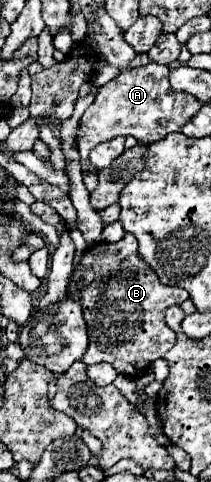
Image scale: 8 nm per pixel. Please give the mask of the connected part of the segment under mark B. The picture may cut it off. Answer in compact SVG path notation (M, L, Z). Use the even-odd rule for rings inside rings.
M126 234L114 244L90 246L70 274L68 288L70 296L82 302L82 312L88 324L90 346L82 358L86 366L108 362L118 374L138 378L154 360L162 358L174 346L176 334L166 326L164 312L166 308L188 300L188 292L160 284L156 272L140 258L132 234ZM84 268L94 270L94 280L80 292L74 282L80 280Z

